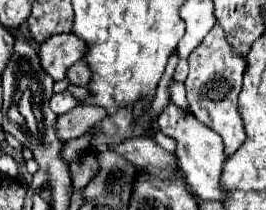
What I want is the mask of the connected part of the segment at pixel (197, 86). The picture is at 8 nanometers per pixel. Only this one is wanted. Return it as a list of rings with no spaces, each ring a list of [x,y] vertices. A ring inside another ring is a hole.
[[[217,22],[189,56],[189,76],[185,80],[189,110],[201,124],[209,126],[223,138],[227,156],[231,156],[245,140],[243,120],[237,114],[237,94],[241,92],[245,66],[247,60],[241,54],[233,54],[233,48],[229,46],[225,32],[221,30],[221,26],[217,26]]]

